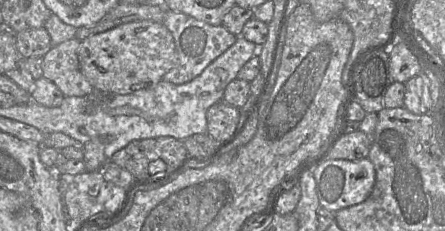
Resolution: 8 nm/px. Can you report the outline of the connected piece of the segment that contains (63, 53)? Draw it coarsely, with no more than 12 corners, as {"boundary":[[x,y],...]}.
{"boundary":[[80,42],[43,56],[42,77],[64,97],[94,91],[79,68]]}

